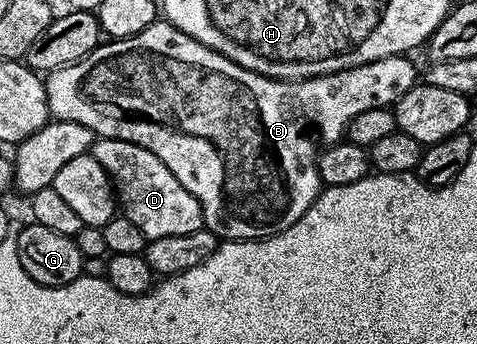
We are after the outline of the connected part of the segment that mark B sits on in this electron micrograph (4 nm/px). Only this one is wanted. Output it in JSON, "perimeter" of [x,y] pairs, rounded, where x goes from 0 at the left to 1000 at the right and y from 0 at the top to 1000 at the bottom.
{"perimeter":[[[327,61],[319,73],[310,73],[310,84],[302,84],[291,102],[279,102],[266,113],[231,113],[208,122],[203,142],[184,154],[168,177],[103,209],[94,221],[92,238],[105,331],[115,349],[134,358],[166,358],[197,384],[199,395],[268,410],[327,445],[327,456],[335,456],[335,468],[344,468],[344,480],[352,480],[352,491],[361,491],[369,526],[377,526],[377,538],[386,538],[386,549],[394,549],[394,561],[403,561],[403,573],[411,573],[411,584],[419,584],[430,669],[455,683],[459,698],[488,701],[495,695],[558,695],[564,683],[577,683],[621,654],[621,642],[629,642],[629,631],[637,631],[642,610],[658,593],[662,573],[679,549],[667,500],[671,419],[719,413],[734,358],[748,334],[771,317],[818,311],[832,299],[839,282],[847,282],[847,270],[855,270],[855,259],[870,253],[878,230],[881,206],[868,198],[866,177],[851,160],[816,160],[797,177],[780,177],[771,189],[721,201],[694,218],[665,218],[658,230],[606,235],[564,230],[562,221],[537,212],[528,201],[512,201],[503,189],[495,189],[495,177],[436,142],[436,131],[419,131],[419,119],[394,108],[394,96],[386,96],[369,73]]]}

